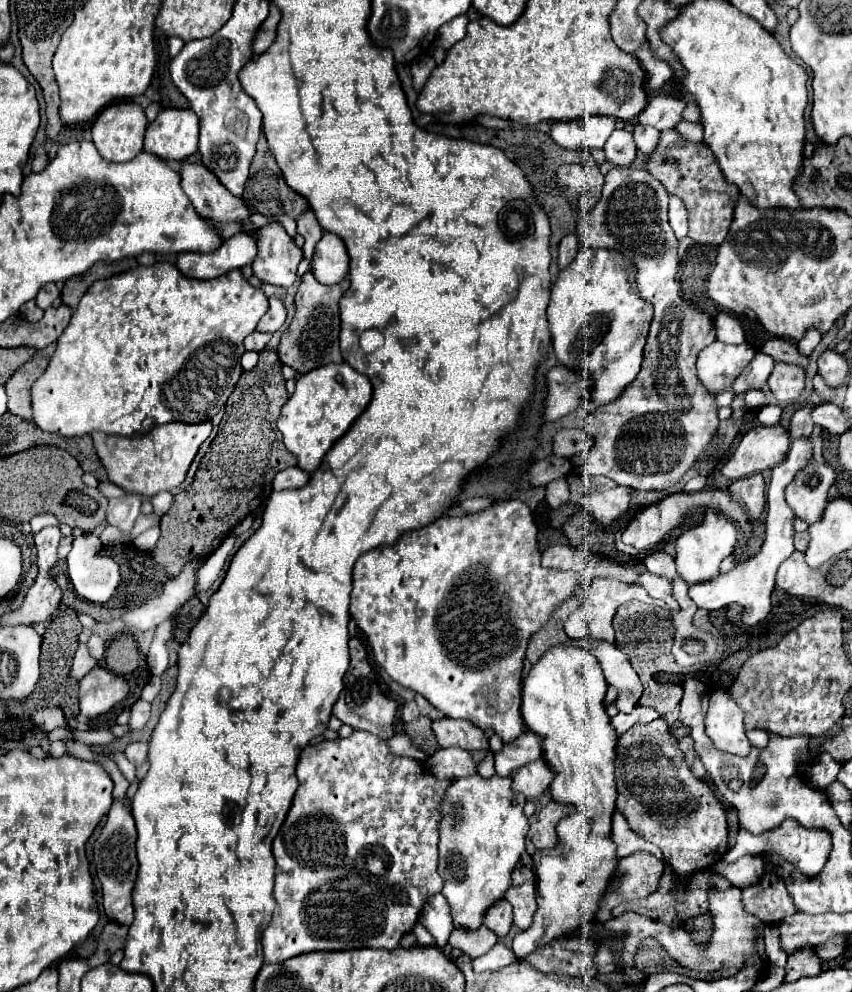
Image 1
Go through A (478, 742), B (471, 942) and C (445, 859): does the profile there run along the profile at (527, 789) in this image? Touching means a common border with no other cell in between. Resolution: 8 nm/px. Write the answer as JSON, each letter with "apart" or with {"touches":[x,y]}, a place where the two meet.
{"A":"apart","B":"apart","C":{"touches":[516,791]}}

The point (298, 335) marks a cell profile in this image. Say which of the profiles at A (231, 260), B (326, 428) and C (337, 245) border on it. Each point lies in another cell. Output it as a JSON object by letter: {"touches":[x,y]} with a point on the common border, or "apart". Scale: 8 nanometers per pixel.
{"A":"apart","B":{"touches":[319,366]},"C":{"touches":[324,283]}}

